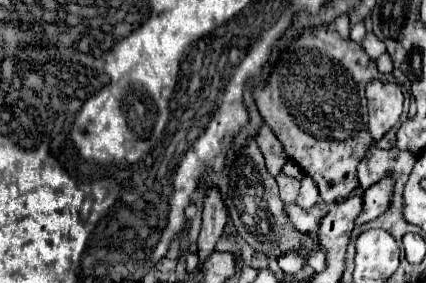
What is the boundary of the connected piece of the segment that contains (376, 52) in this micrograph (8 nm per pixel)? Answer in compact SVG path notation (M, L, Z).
M366 34L366 38L364 38L364 50L366 50L366 54L372 58L372 60L376 60L380 54L384 54L386 52L386 46L382 46L382 40L378 40L378 38L374 38L374 34Z

